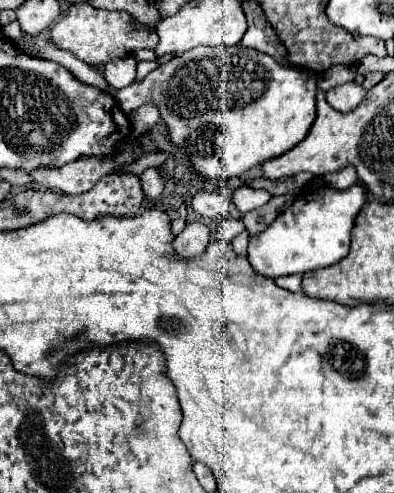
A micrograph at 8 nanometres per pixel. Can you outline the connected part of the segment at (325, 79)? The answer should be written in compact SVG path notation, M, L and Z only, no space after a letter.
M332 66L330 70L326 70L324 74L320 74L318 78L318 86L322 90L330 90L334 86L352 82L356 76L356 68L354 66Z

